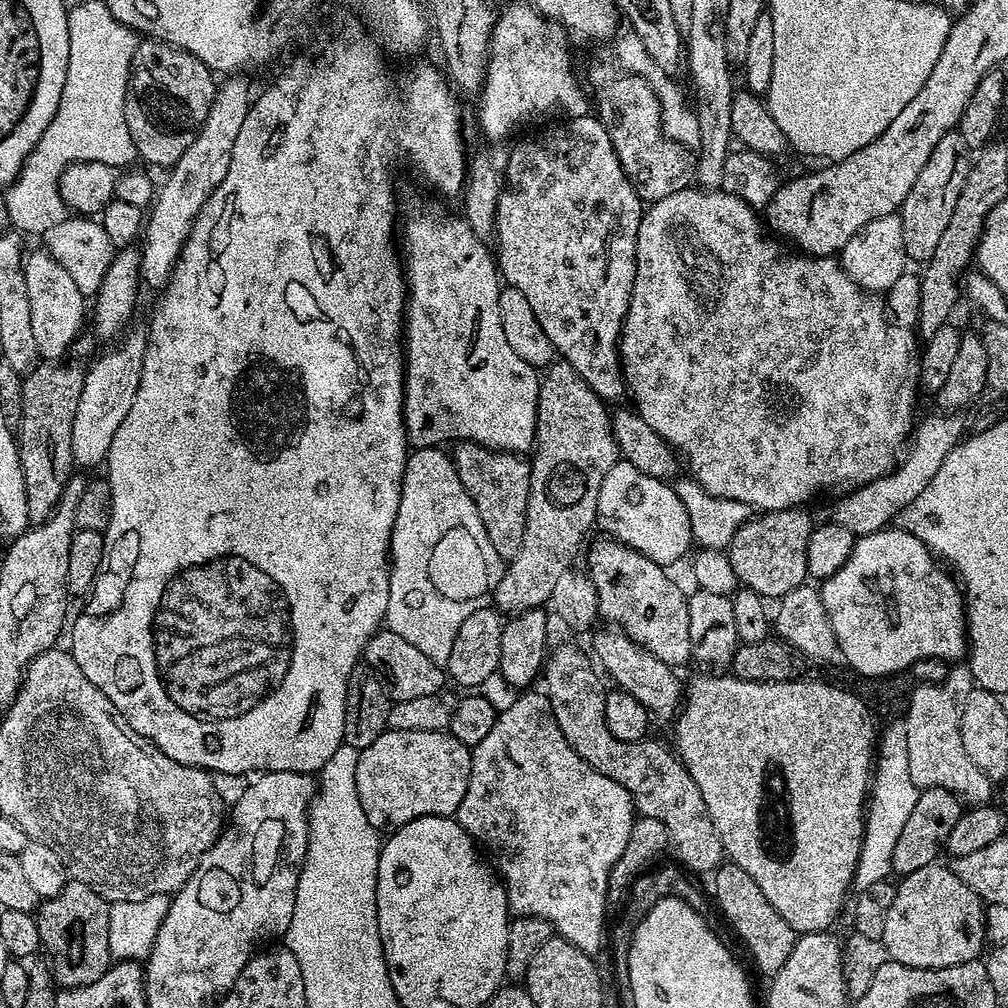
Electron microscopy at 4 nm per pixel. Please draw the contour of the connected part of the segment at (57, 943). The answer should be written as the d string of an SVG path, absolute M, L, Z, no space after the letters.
M72 878L56 896L49 896L35 913L43 951L52 955L50 967L61 989L81 988L96 982L112 967L110 954L110 904L91 886Z

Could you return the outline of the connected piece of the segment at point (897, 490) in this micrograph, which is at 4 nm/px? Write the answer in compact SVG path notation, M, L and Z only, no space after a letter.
M933 412L915 425L913 435L906 455L891 473L876 479L872 483L861 485L849 491L846 498L840 499L832 508L824 508L820 512L819 519L824 522L830 521L834 525L840 525L859 538L866 534L878 532L887 527L908 508L914 499L918 498L926 490L934 475L945 461L946 454L959 444L963 437L964 426L959 415L950 412Z

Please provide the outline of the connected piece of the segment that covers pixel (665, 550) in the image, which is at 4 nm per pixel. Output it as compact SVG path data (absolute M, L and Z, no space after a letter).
M617 462L606 478L602 478L602 490L598 490L596 524L604 531L601 533L641 552L661 566L669 566L675 560L682 559L688 547L694 544L691 518L675 487L627 462Z

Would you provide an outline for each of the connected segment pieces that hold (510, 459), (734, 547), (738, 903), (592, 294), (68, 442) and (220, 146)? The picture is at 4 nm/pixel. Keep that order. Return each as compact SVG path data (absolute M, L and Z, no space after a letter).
M460 442L453 448L456 449L450 452L452 464L482 518L482 526L486 526L486 538L490 538L490 546L498 550L501 560L507 562L514 559L522 550L522 534L526 530L531 463L523 455L498 452L494 448L483 448L481 444L471 442Z
M797 506L781 512L764 512L753 515L741 525L728 544L726 555L743 587L765 598L779 598L795 593L809 579L806 546L814 520L804 511Z
M731 862L721 863L720 867L711 873L710 880L713 890L716 891L715 907L717 904L721 914L732 923L733 930L748 947L753 962L762 971L768 972L767 974L775 974L786 962L786 958L790 958L790 950L794 950L798 933L784 921L778 910L774 910L774 906L770 906L770 902L766 902L766 894L758 890L758 882L754 882L754 878L750 878L750 874L742 870L742 866Z
M595 115L573 116L561 128L548 132L545 136L536 136L533 140L524 140L508 156L508 165L502 168L502 187L497 204L496 229L494 235L494 259L498 265L499 275L509 288L519 290L526 297L526 302L534 309L542 330L546 330L546 338L550 338L552 351L563 363L574 366L578 374L598 394L601 400L625 399L626 385L624 372L620 369L620 331L624 329L624 319L630 306L634 274L636 273L636 243L638 242L638 226L642 222L646 208L640 199L639 191L634 187L624 167L620 164L618 154L612 145L612 139L604 126L604 121Z
M44 362L41 363L39 366L33 367L31 371L24 376L24 385L22 386L22 410L24 411L23 414L20 415L20 423L18 427L15 429L14 435L16 437L16 449L20 452L20 465L22 466L22 478L24 479L24 489L26 490L26 510L28 511L28 522L29 525L35 526L41 524L43 520L49 520L52 517L53 512L55 512L56 507L58 506L58 502L62 498L62 494L64 493L64 487L68 485L68 477L73 475L74 472L74 461L72 458L72 435L74 434L74 414L78 410L78 398L82 394L82 386L84 385L84 374L85 369L81 368L60 368L64 366L53 366L51 363Z
M232 74L227 77L228 80L217 87L214 94L214 102L208 111L206 122L200 127L200 133L194 138L194 142L190 142L190 146L186 146L186 154L182 154L182 158L178 158L178 162L173 164L168 176L164 180L164 185L159 185L158 191L155 193L154 201L150 206L150 211L146 216L146 223L142 229L142 241L144 240L144 248L139 249L140 254L140 274L145 285L148 284L155 290L163 289L167 284L169 276L172 274L172 267L176 265L176 260L180 257L180 247L184 244L185 238L190 234L192 224L196 221L196 216L200 213L200 208L206 202L206 198L210 196L213 190L222 182L222 178L226 178L226 174L230 170L230 158L234 150L234 142L238 142L238 130L242 130L242 122L246 122L246 114L252 109L254 99L254 91L248 85L247 75Z

